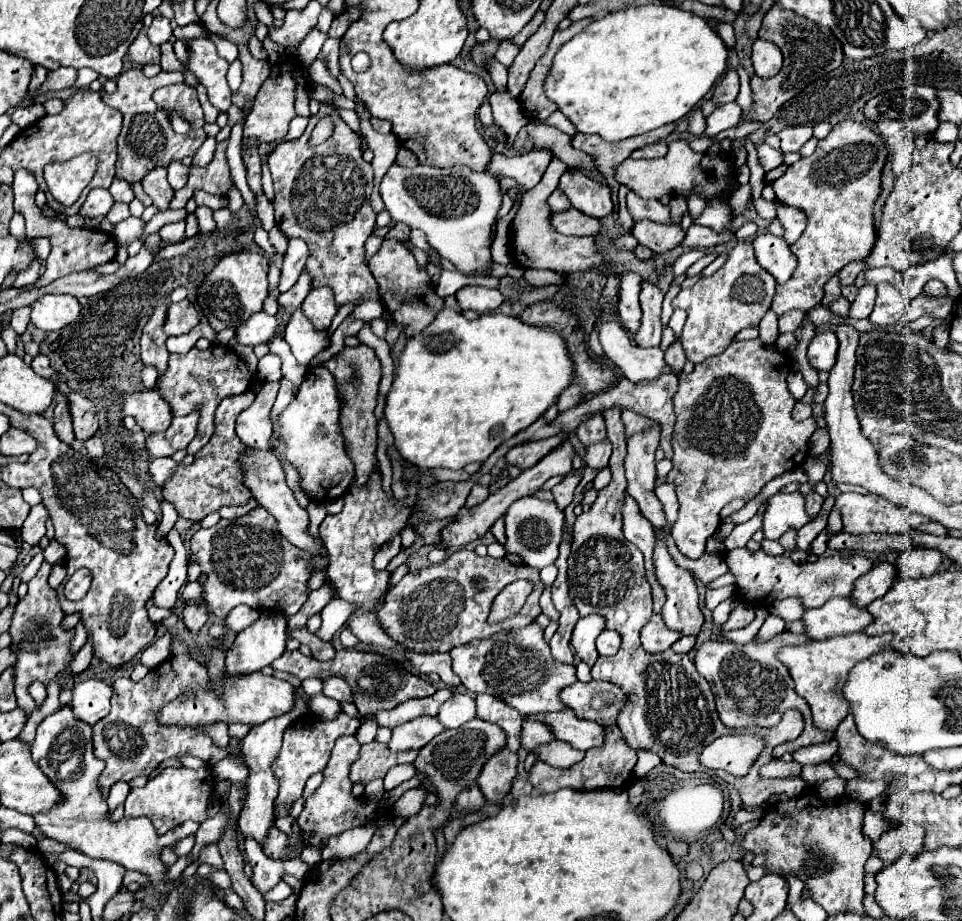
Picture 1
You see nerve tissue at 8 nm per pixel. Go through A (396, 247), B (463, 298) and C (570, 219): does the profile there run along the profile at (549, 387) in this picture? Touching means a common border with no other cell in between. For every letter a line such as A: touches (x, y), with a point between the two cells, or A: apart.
A: touches (428, 324)
B: touches (489, 312)
C: apart

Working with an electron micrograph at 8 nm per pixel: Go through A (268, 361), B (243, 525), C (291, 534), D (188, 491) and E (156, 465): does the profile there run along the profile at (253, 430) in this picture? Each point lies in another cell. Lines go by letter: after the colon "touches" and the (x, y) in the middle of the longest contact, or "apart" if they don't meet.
A: touches (271, 381)
B: apart
C: touches (257, 448)
D: touches (236, 420)
E: apart

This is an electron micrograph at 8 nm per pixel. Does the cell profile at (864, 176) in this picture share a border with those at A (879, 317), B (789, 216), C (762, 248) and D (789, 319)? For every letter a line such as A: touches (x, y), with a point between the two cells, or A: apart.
A: apart
B: touches (800, 211)
C: touches (794, 268)
D: touches (792, 309)

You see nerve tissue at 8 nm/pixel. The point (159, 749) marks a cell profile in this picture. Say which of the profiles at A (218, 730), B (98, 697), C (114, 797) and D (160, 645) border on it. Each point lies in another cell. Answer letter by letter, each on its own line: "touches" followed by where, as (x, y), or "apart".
A: touches (212, 738)
B: touches (109, 707)
C: touches (115, 783)
D: touches (161, 663)

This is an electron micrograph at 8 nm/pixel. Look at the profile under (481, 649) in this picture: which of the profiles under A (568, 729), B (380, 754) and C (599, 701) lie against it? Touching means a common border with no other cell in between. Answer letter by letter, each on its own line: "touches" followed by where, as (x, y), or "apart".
A: touches (543, 712)
B: apart
C: touches (560, 691)

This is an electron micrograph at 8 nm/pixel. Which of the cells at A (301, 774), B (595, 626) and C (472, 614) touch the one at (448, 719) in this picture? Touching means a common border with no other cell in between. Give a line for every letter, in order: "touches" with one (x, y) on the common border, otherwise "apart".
A: apart
B: apart
C: apart

